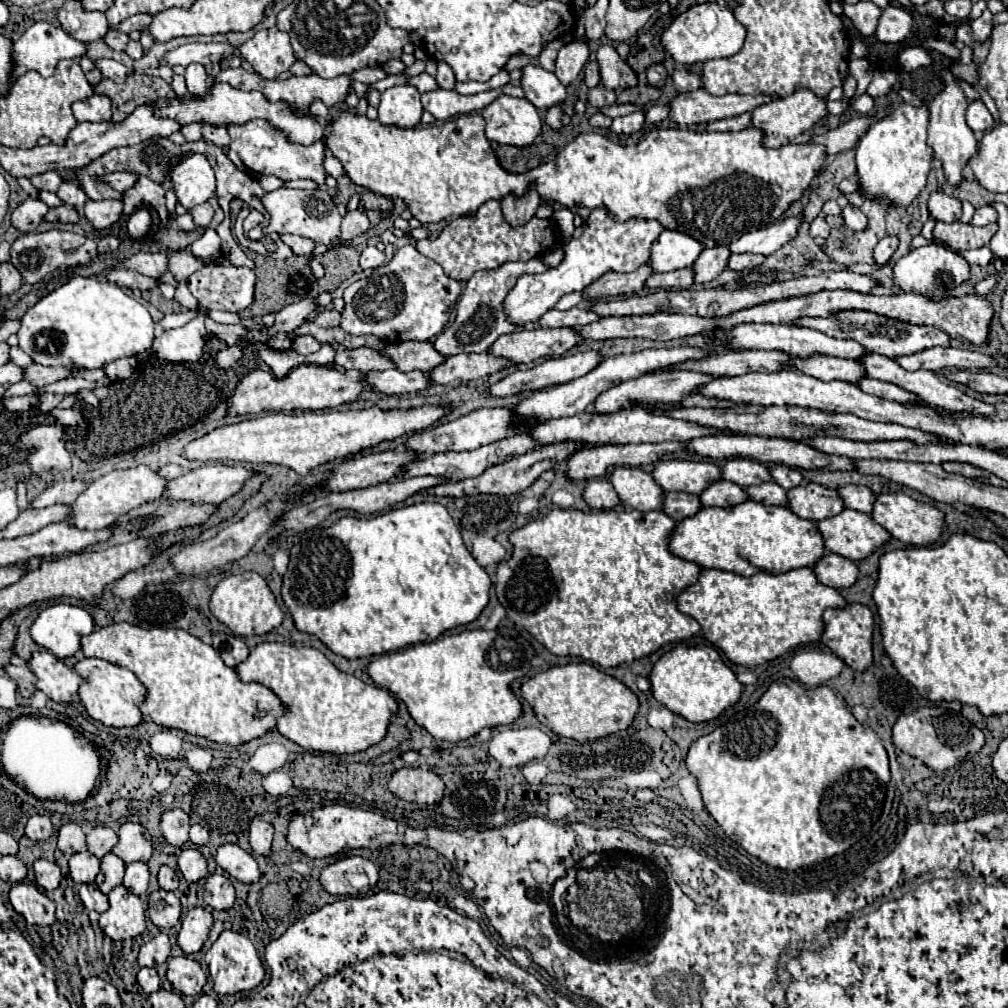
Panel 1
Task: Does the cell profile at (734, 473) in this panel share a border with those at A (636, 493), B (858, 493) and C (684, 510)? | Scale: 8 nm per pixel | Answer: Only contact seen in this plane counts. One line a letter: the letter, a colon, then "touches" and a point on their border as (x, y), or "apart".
A: apart
B: apart
C: apart

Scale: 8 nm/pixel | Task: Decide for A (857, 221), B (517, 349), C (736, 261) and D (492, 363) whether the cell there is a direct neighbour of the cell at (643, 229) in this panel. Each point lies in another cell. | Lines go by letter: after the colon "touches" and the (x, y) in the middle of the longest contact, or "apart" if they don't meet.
A: apart
B: touches (528, 326)
C: apart
D: apart

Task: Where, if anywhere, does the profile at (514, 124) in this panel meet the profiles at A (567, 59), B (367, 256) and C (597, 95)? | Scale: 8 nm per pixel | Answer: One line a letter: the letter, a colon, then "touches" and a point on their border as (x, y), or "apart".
A: apart
B: apart
C: apart

